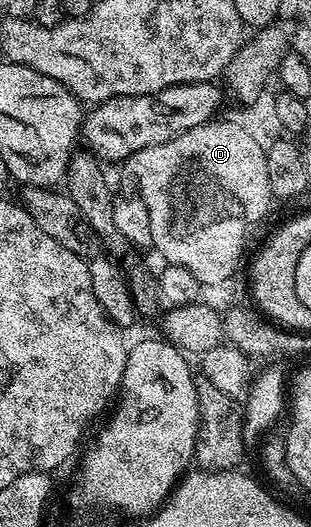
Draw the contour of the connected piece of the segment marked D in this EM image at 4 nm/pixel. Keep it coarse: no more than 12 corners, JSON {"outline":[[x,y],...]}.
{"outline":[[238,123],[128,159],[153,250],[201,280],[244,259],[272,204]]}

